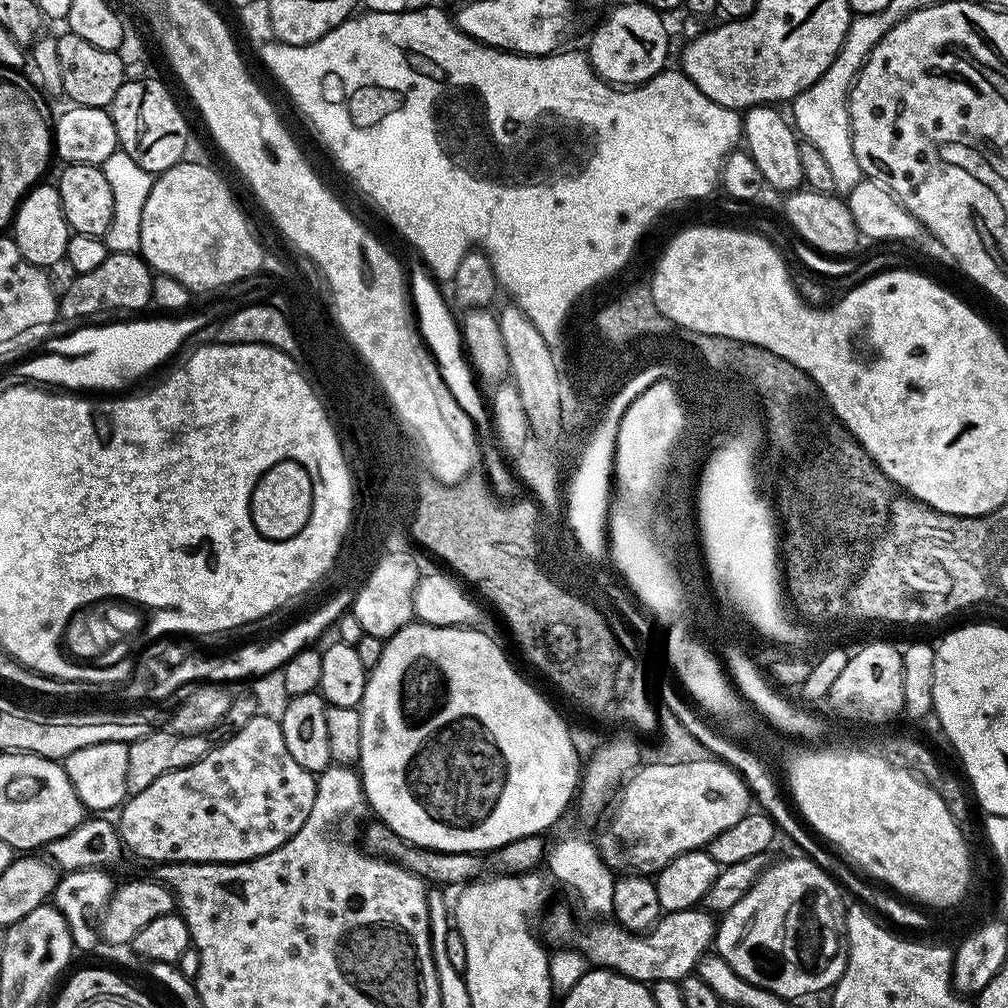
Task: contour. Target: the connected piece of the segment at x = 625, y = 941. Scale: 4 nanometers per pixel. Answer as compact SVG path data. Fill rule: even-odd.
M687 908L677 912L664 912L656 921L654 927L646 932L631 932L620 924L592 924L580 937L574 941L575 947L588 960L589 965L606 968L629 976L632 980L651 982L653 980L681 980L693 975L699 960L708 951L715 941L718 924L715 917L703 908Z

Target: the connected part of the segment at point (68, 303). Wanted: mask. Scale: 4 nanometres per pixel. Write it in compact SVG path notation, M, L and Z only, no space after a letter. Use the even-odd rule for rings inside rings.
M109 252L106 262L99 264L95 270L88 271L87 274L82 274L81 276L73 275L71 277L72 281L68 284L68 289L65 292L61 291L58 296L58 312L63 319L70 320L73 322L79 321L79 316L96 316L99 312L132 312L128 314L136 314L139 308L149 307L152 304L152 277L154 273L151 268L148 267L144 257L135 252Z

